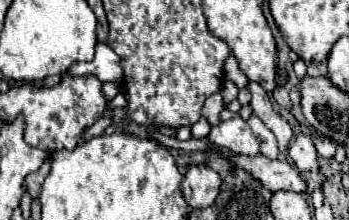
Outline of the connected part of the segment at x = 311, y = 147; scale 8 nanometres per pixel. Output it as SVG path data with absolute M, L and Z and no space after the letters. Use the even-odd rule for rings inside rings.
M307 134L295 136L295 140L289 146L289 156L301 172L311 172L317 168L317 150L313 138Z

